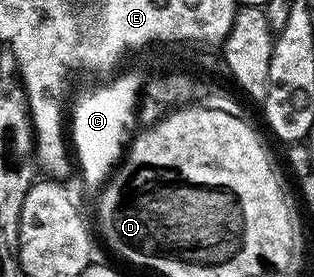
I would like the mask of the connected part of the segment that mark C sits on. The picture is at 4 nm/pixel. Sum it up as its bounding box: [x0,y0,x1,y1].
[69,71,145,199]

